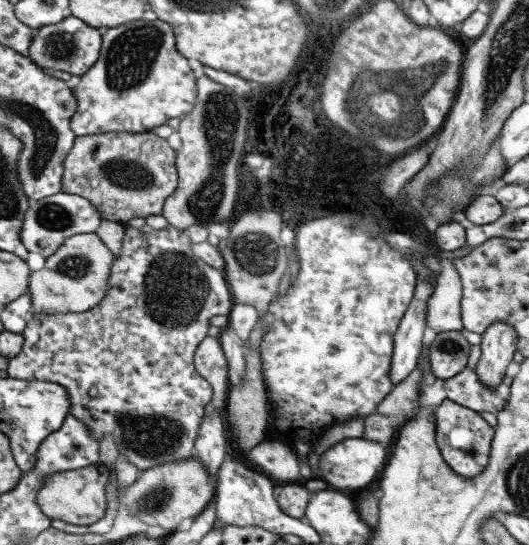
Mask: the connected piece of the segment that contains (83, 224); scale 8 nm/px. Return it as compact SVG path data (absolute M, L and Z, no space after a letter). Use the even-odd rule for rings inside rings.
M58 192L42 199L29 201L24 213L24 222L18 232L18 241L24 245L28 253L37 253L47 258L62 246L66 238L77 234L94 233L101 221L98 211L87 199L72 193Z

